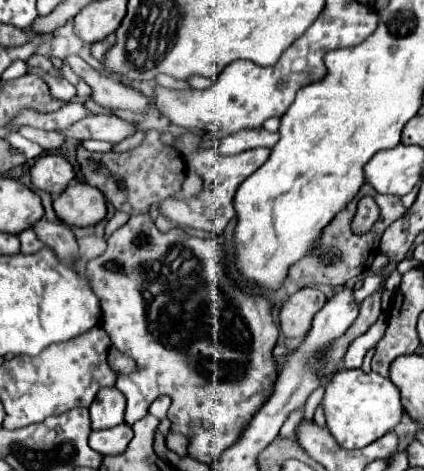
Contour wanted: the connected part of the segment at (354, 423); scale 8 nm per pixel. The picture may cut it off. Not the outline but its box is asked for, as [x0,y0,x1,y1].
[321,369,403,449]

